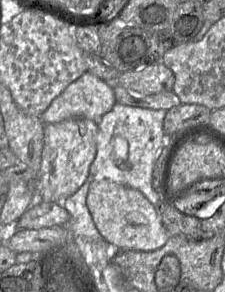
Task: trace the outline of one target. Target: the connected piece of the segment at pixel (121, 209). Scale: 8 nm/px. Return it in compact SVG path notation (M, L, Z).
M109 179L94 180L86 202L97 230L112 248L154 251L170 238L158 209L137 189Z

